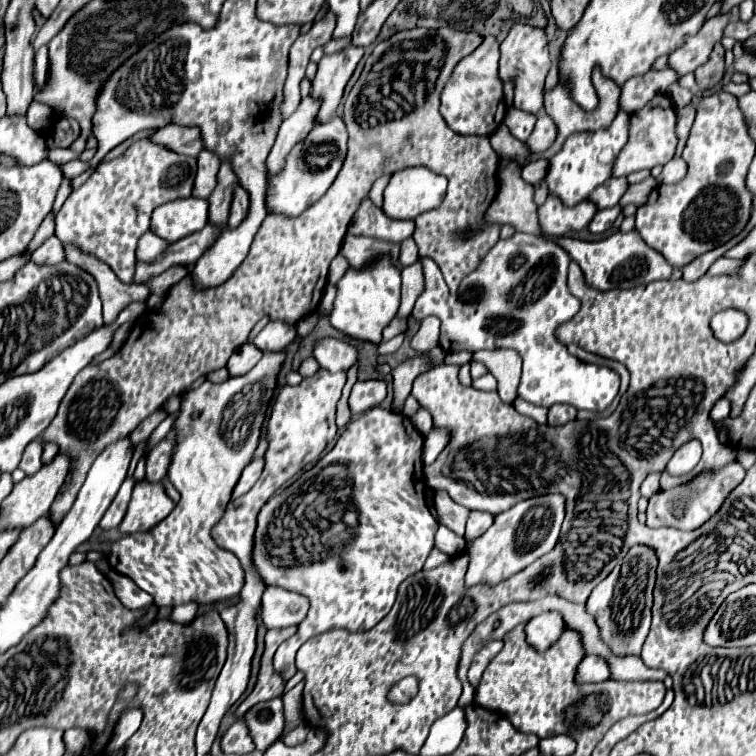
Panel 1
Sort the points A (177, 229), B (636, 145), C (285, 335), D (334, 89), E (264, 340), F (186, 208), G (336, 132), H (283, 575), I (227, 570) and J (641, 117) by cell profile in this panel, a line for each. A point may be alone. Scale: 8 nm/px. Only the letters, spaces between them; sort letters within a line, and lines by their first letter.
A F
B J
C E
D
G
H
I

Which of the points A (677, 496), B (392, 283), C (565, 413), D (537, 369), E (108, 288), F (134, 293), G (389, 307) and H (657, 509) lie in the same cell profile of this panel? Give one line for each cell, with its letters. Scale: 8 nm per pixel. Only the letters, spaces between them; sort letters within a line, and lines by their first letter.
A H
B G
C
D
E F

